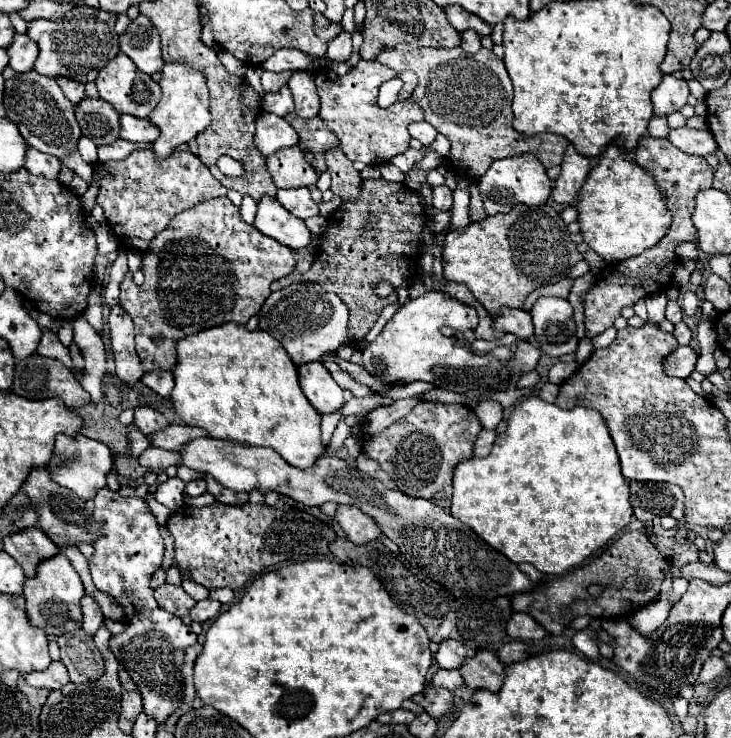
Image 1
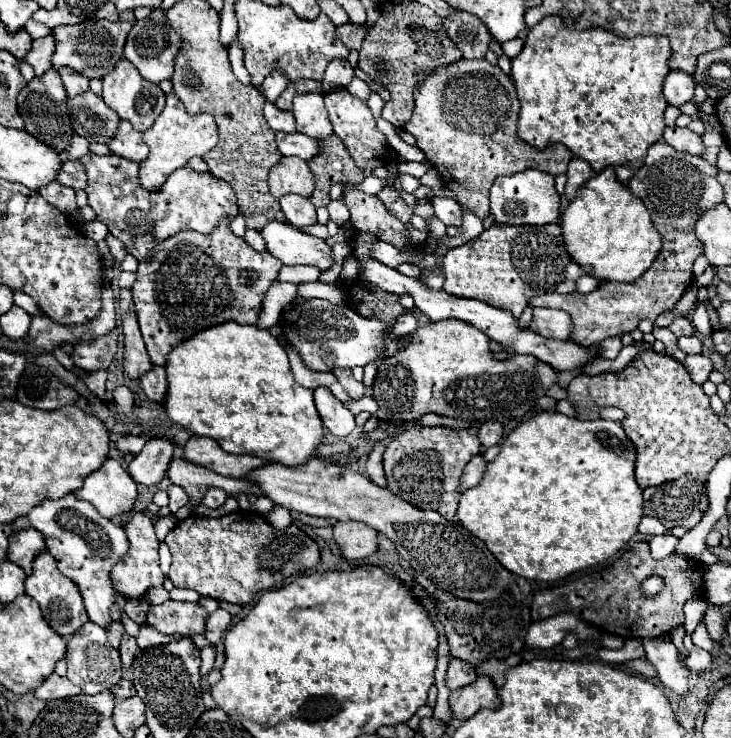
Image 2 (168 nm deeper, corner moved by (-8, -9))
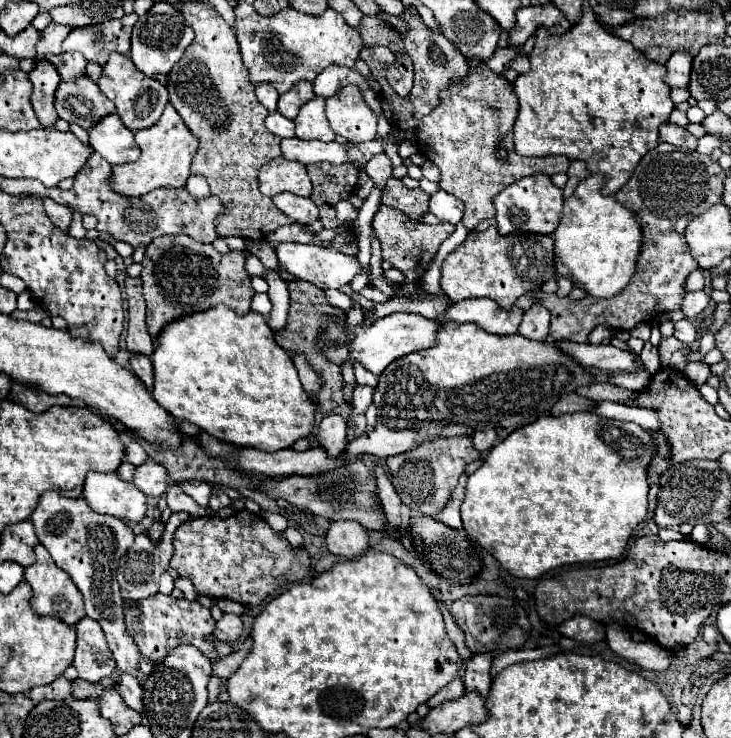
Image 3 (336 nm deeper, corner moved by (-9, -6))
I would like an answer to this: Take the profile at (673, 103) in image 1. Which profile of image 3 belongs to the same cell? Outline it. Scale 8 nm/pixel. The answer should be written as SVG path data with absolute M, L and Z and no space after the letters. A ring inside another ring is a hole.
M674 51L674 55L670 55L668 63L666 63L666 83L670 87L680 87L686 89L688 81L690 81L690 69L692 69L692 57L688 51Z

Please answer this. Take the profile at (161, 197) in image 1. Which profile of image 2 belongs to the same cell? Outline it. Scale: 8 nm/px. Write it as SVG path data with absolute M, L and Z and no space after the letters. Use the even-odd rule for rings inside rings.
M87 154L81 158L87 170L87 196L89 206L95 210L97 220L103 222L109 232L119 238L127 252L137 260L143 260L155 244L167 240L181 230L195 230L201 234L213 232L217 220L223 216L237 216L239 206L233 188L209 172L195 172L189 166L175 170L161 190L141 190L137 178L139 164L121 156L97 156Z

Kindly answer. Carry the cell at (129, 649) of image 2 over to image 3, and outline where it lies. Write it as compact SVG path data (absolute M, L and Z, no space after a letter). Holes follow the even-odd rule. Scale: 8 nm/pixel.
M122 673L120 677L120 683L118 683L118 691L124 699L124 703L138 711L138 713L144 713L144 703L142 703L142 687L138 685L138 679L128 675L128 673Z

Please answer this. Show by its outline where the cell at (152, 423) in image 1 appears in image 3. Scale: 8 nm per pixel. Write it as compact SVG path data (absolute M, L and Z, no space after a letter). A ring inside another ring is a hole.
M148 459L134 471L134 485L148 497L160 497L164 495L168 487L168 475L166 469L160 467L156 461Z

